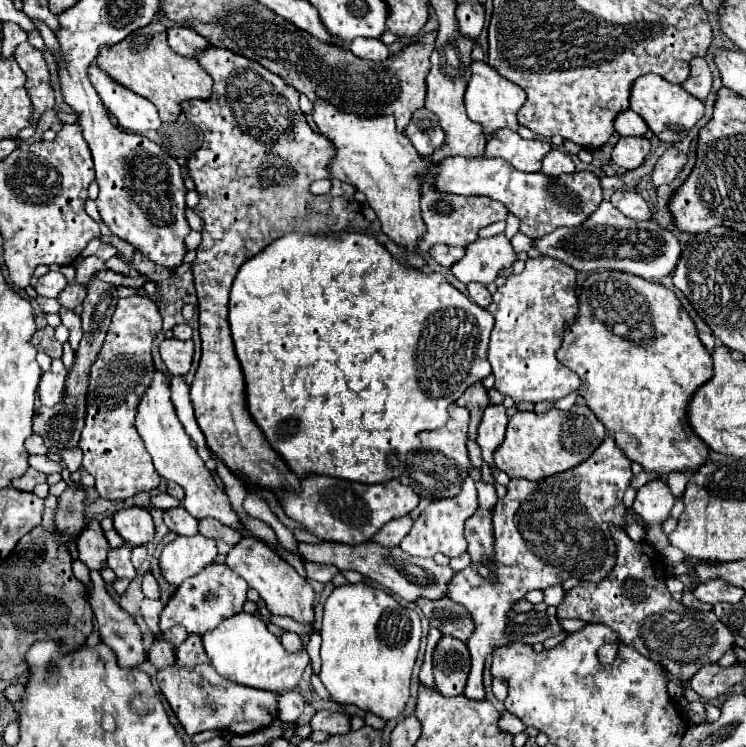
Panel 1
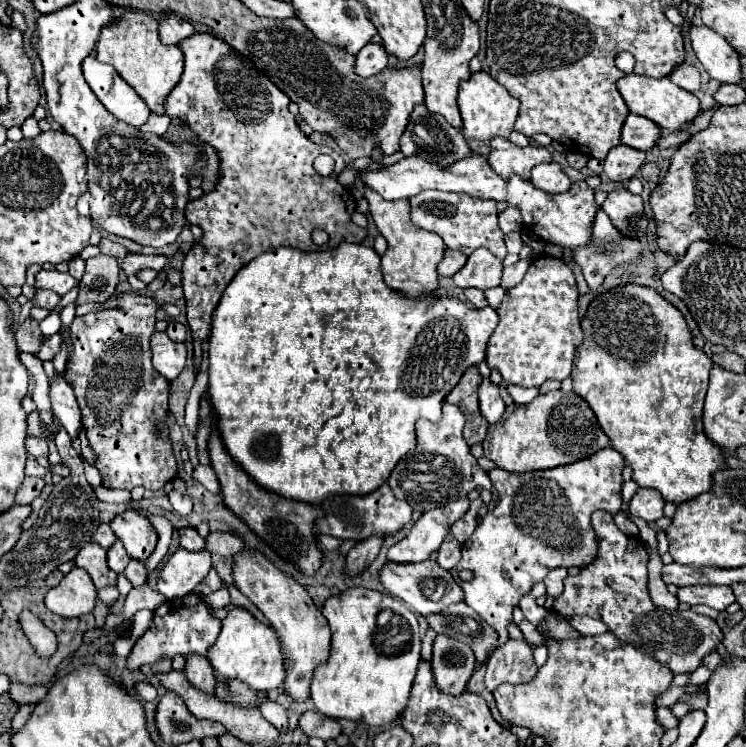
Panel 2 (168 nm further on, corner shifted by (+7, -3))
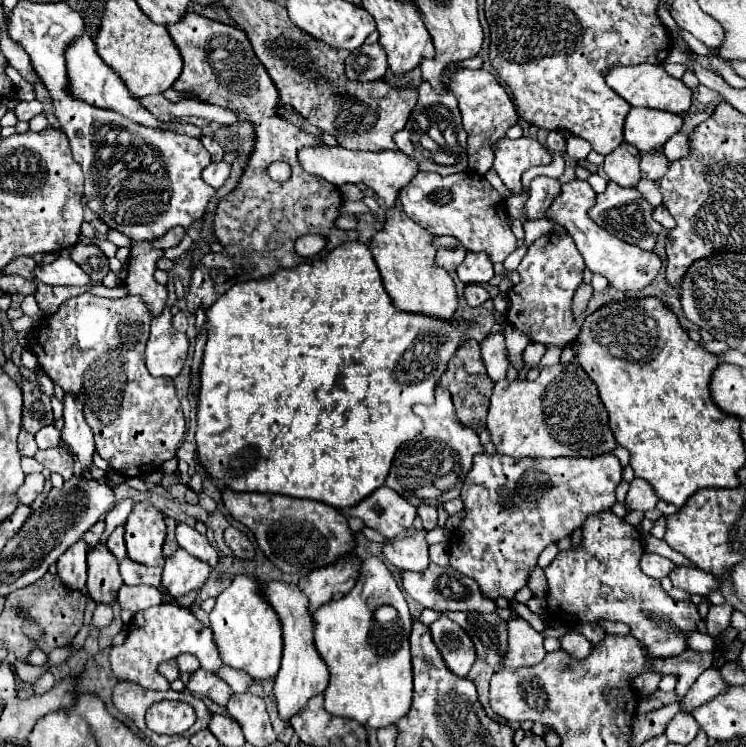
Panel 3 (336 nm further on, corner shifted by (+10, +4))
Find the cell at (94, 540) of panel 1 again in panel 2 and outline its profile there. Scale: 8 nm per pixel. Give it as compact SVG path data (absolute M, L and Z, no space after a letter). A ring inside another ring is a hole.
M89 542L79 552L79 556L75 558L75 564L89 572L89 576L91 576L91 580L93 580L97 590L103 588L103 586L117 586L117 574L109 570L105 550L99 548L99 544Z

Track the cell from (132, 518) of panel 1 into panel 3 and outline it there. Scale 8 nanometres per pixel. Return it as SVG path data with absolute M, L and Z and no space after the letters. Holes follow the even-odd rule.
M136 503L128 521L124 523L124 539L128 547L128 557L140 561L142 565L162 567L162 543L166 537L164 513L160 513L152 503Z

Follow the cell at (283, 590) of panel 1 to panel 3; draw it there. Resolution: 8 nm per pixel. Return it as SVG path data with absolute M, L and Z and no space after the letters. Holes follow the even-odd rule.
M268 581L262 583L260 593L266 597L270 607L276 611L282 623L282 639L284 639L284 653L282 665L274 679L274 695L278 703L278 711L282 719L290 719L296 715L310 697L322 693L328 685L328 665L320 657L314 645L314 617L308 611L308 597L300 591L300 587L286 583L286 581Z

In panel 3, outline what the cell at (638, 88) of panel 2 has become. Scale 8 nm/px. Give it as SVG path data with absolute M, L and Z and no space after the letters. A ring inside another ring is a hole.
M660 65L616 67L606 75L606 83L632 107L650 107L650 109L670 111L676 115L686 115L692 105L692 91L680 79L670 77Z

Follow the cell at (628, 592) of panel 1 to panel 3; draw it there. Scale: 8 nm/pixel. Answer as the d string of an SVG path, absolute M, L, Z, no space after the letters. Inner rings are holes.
M600 511L588 515L582 525L582 535L582 549L558 553L546 567L548 613L568 613L578 621L622 621L652 657L676 657L684 653L688 649L686 637L696 631L702 617L692 601L670 599L660 587L660 581L642 573L642 533L612 511Z

